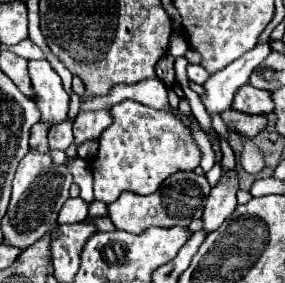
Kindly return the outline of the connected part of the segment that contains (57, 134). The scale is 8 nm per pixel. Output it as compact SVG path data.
M64 120L58 126L52 126L48 140L52 150L66 150L72 144L72 122Z

